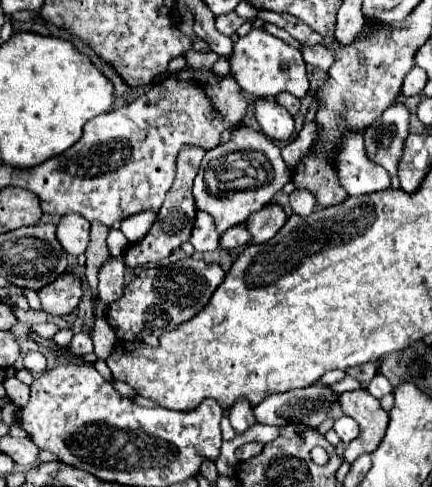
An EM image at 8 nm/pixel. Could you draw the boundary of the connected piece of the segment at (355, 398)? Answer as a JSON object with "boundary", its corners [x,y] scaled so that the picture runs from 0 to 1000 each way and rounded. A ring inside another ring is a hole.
{"boundary":[[[852,801],[792,805],[782,830],[792,846],[810,850],[810,858],[819,858],[833,875],[833,895],[815,903],[796,924],[796,940],[815,953],[833,932],[870,924],[898,879],[898,850]]]}

